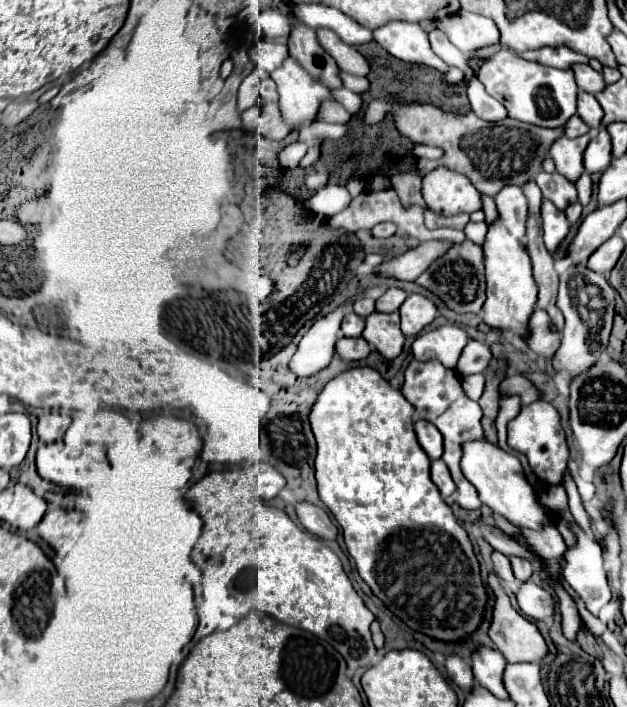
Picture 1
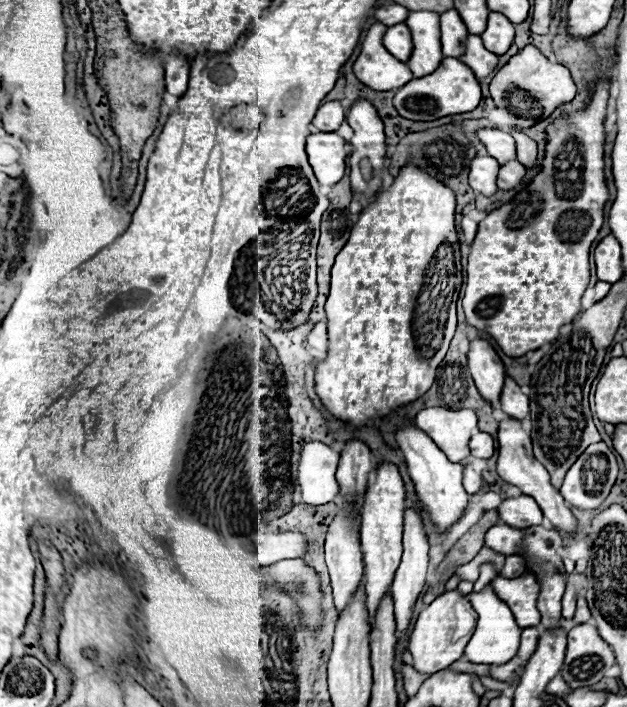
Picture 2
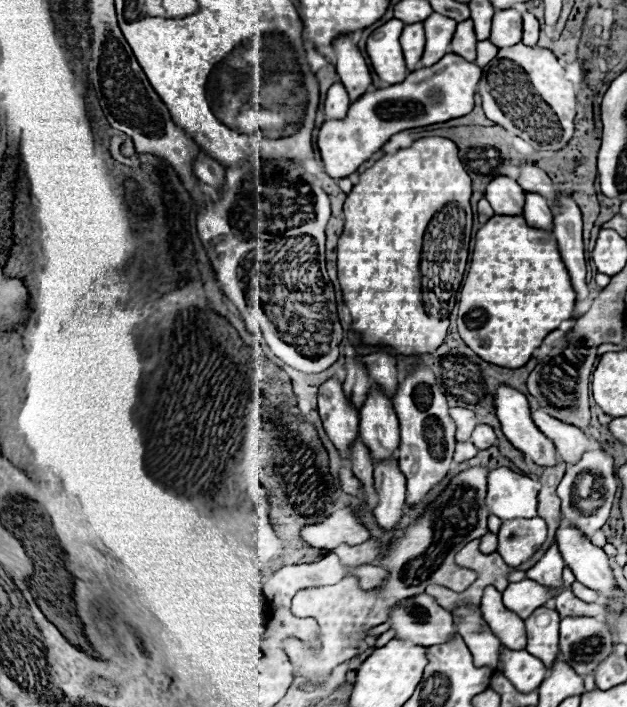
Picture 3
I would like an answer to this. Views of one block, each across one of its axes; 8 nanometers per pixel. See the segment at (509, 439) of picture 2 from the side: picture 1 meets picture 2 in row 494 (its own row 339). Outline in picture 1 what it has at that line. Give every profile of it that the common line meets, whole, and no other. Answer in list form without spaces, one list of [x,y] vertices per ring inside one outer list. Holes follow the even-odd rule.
[[[536,310],[530,318],[530,330],[532,336],[526,340],[528,348],[532,348],[532,352],[544,356],[544,358],[552,358],[554,352],[560,348],[560,332],[554,328],[550,316],[544,310]]]

